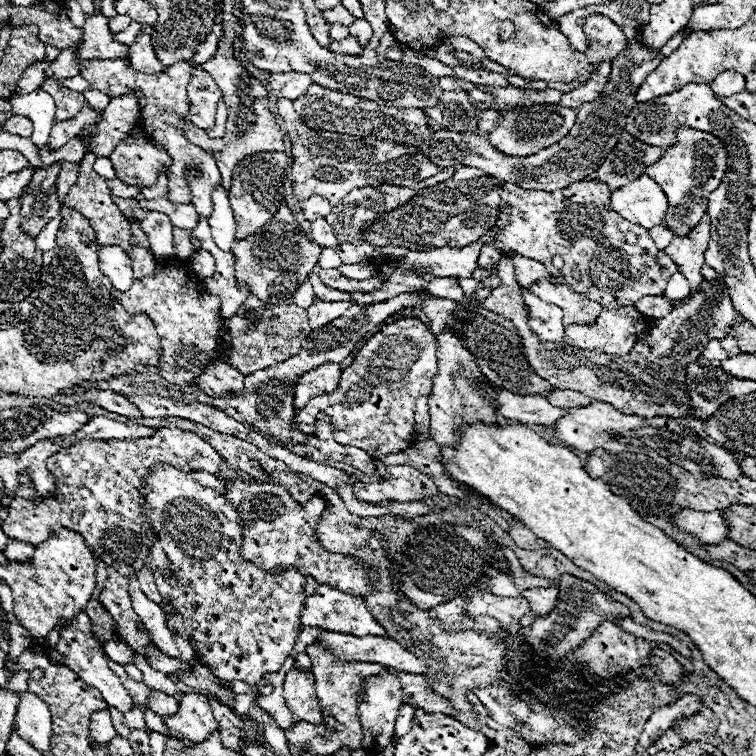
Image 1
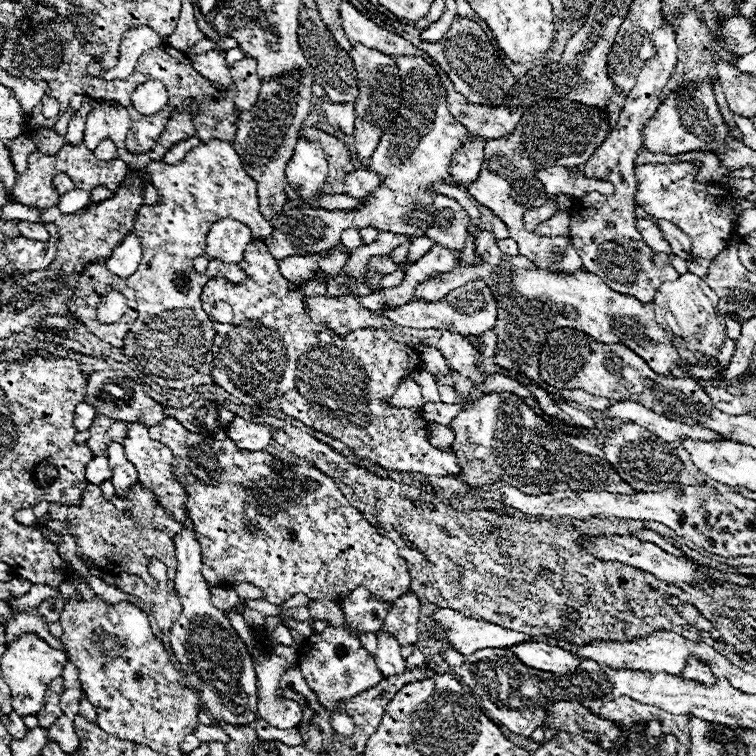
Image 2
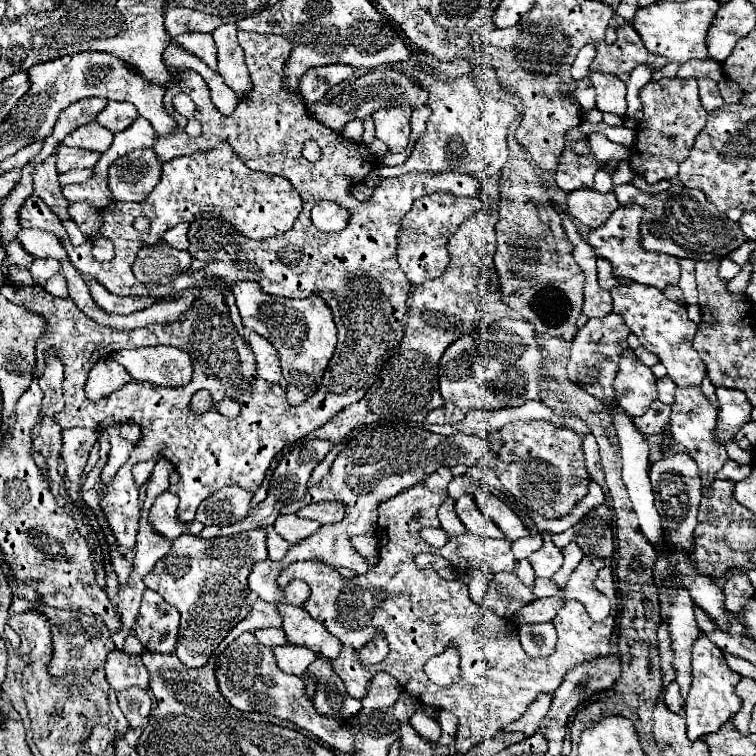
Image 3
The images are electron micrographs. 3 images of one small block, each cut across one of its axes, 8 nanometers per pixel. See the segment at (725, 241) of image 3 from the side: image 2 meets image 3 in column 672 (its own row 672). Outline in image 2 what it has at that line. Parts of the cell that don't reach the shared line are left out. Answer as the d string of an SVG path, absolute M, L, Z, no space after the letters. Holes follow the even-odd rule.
M188 510L184 528L174 534L174 546L178 558L178 574L174 582L182 602L182 614L178 616L170 632L172 650L178 662L182 664L188 684L198 692L216 722L226 722L232 726L250 726L258 720L258 688L252 656L238 632L232 628L228 616L222 610L214 608L210 602L210 590L200 570L202 552Z

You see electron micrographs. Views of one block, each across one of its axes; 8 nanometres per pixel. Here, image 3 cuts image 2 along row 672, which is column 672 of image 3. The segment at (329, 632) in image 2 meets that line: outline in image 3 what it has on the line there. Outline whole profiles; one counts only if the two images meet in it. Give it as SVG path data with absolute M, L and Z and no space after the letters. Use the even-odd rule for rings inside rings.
M622 284L610 290L612 294L612 312L620 314L628 328L638 336L640 344L658 356L658 360L666 366L668 378L676 382L676 386L700 386L706 376L706 366L700 354L692 348L692 340L696 334L696 324L688 318L686 306L668 300L662 290L644 284Z

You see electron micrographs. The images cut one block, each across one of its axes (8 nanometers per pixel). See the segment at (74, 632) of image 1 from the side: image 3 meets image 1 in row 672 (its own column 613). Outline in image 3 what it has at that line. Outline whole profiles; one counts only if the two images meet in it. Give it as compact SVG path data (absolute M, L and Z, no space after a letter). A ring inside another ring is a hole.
M592 72L590 80L596 88L596 108L600 112L610 112L610 114L618 114L624 118L626 114L626 84L612 76L612 74L600 74L600 72Z

